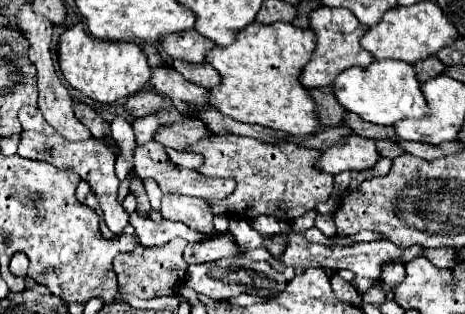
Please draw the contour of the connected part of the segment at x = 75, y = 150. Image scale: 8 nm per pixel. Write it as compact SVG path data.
M31 105L23 107L19 111L19 121L21 121L21 127L23 127L23 133L21 133L17 153L21 157L35 159L35 161L47 161L47 163L51 163L59 169L71 169L73 173L77 173L83 181L89 183L91 193L97 197L99 207L103 209L105 225L113 233L121 233L123 227L127 225L127 213L121 207L121 203L117 203L117 189L119 189L121 181L115 175L115 155L109 149L109 145L105 141L97 141L93 137L89 141L77 141L77 143L63 139L55 129L51 129L47 125L39 107L31 107Z

